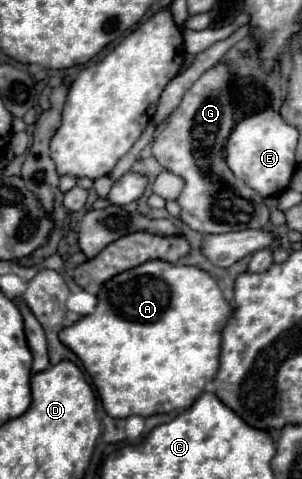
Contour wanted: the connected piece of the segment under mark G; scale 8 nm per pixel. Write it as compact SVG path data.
M214 65L208 69L186 91L182 103L152 141L152 155L156 161L166 171L184 179L184 187L176 197L182 223L200 233L262 229L270 221L270 209L264 199L240 181L222 157L224 145L234 127L234 105L230 99L228 79L230 69L226 65Z

